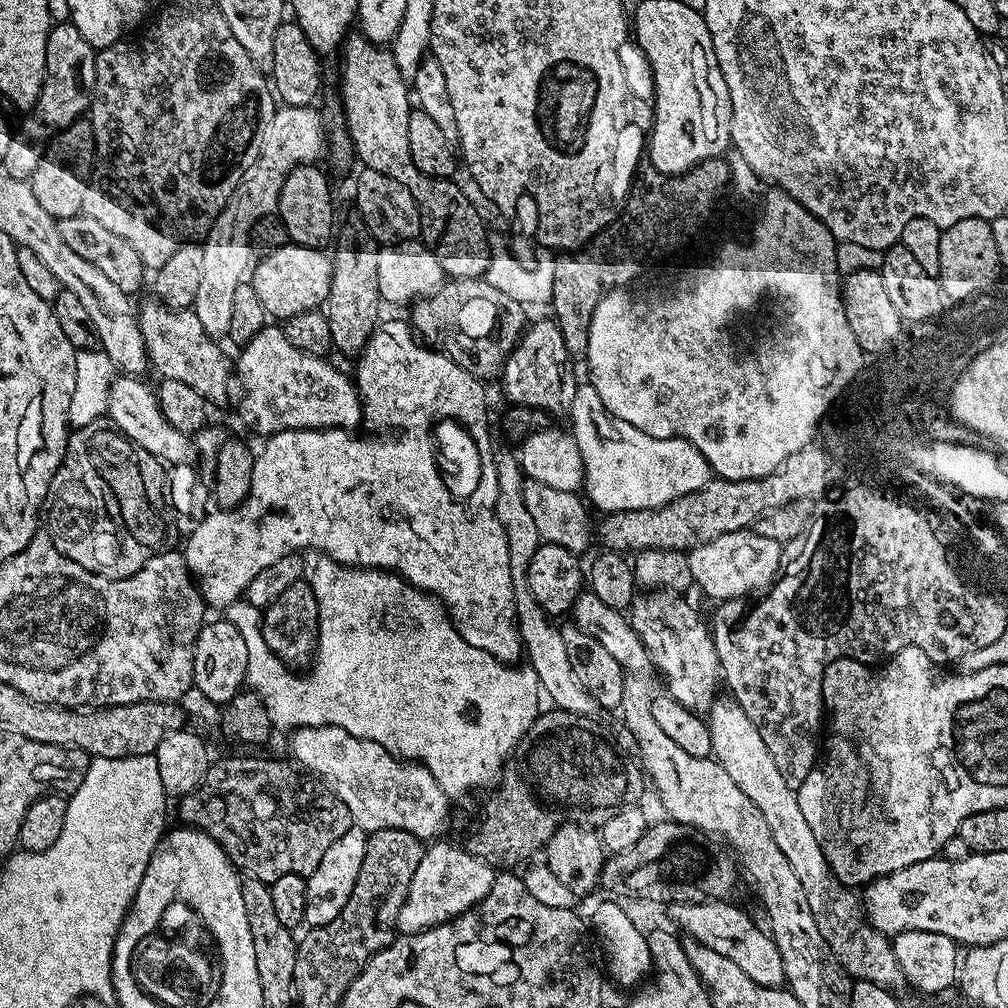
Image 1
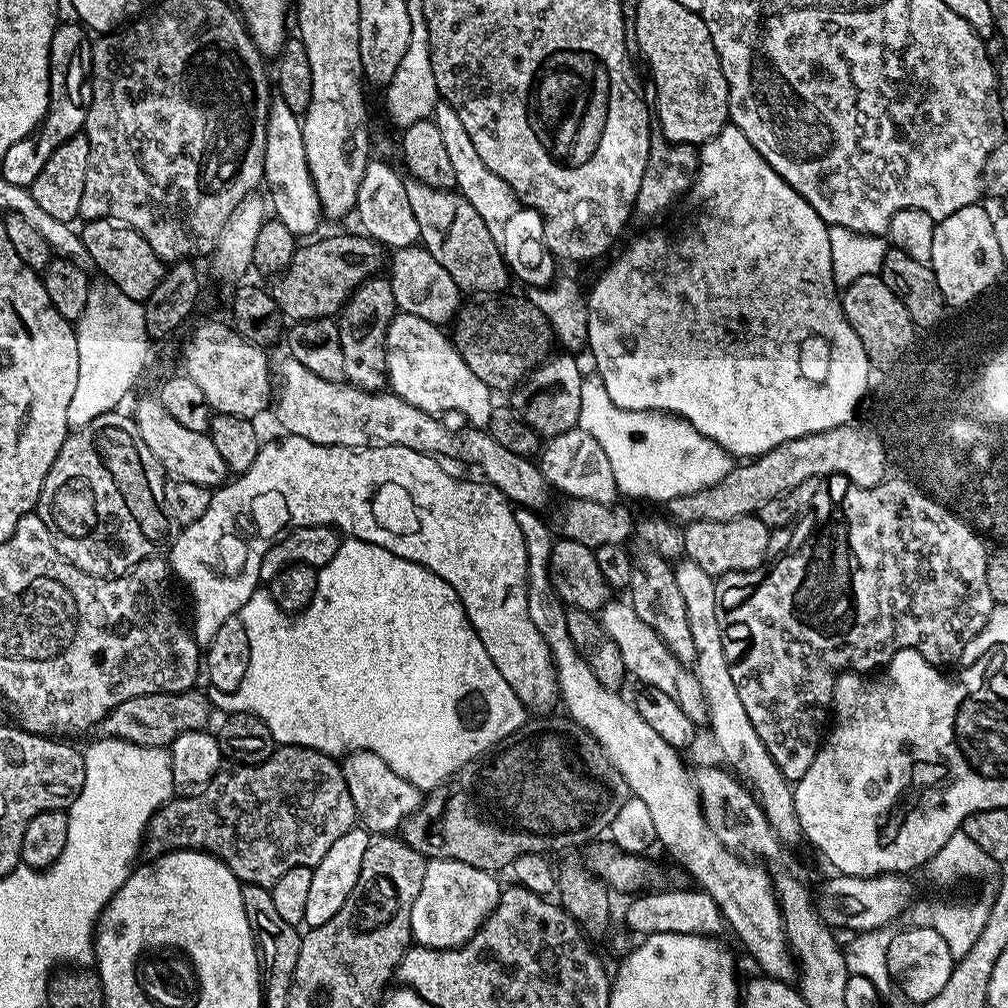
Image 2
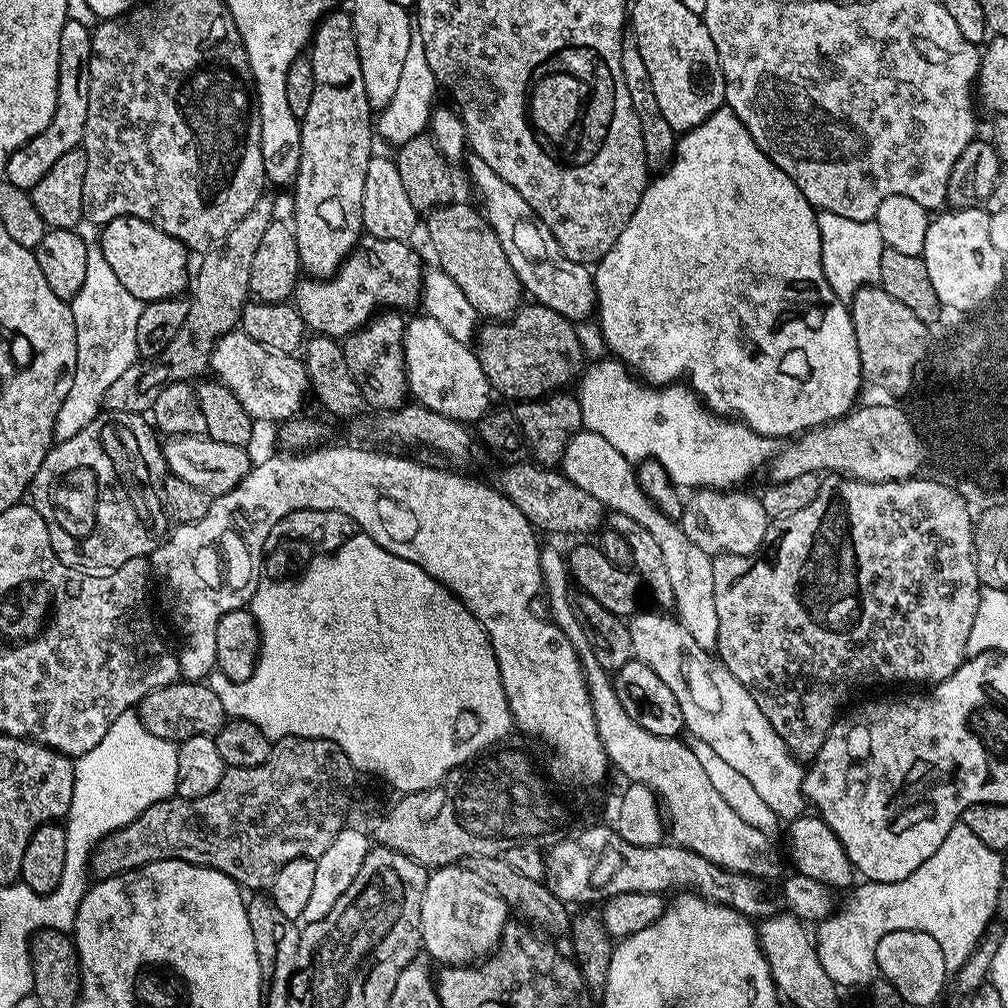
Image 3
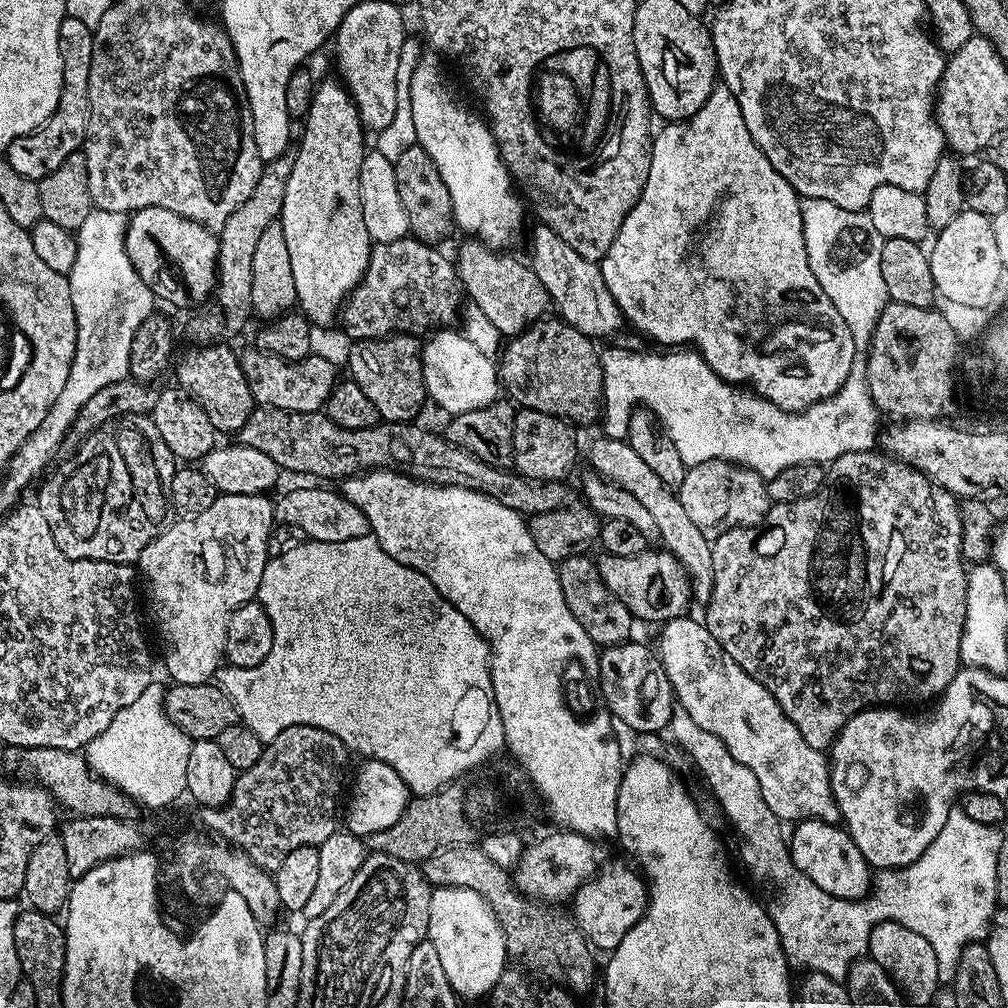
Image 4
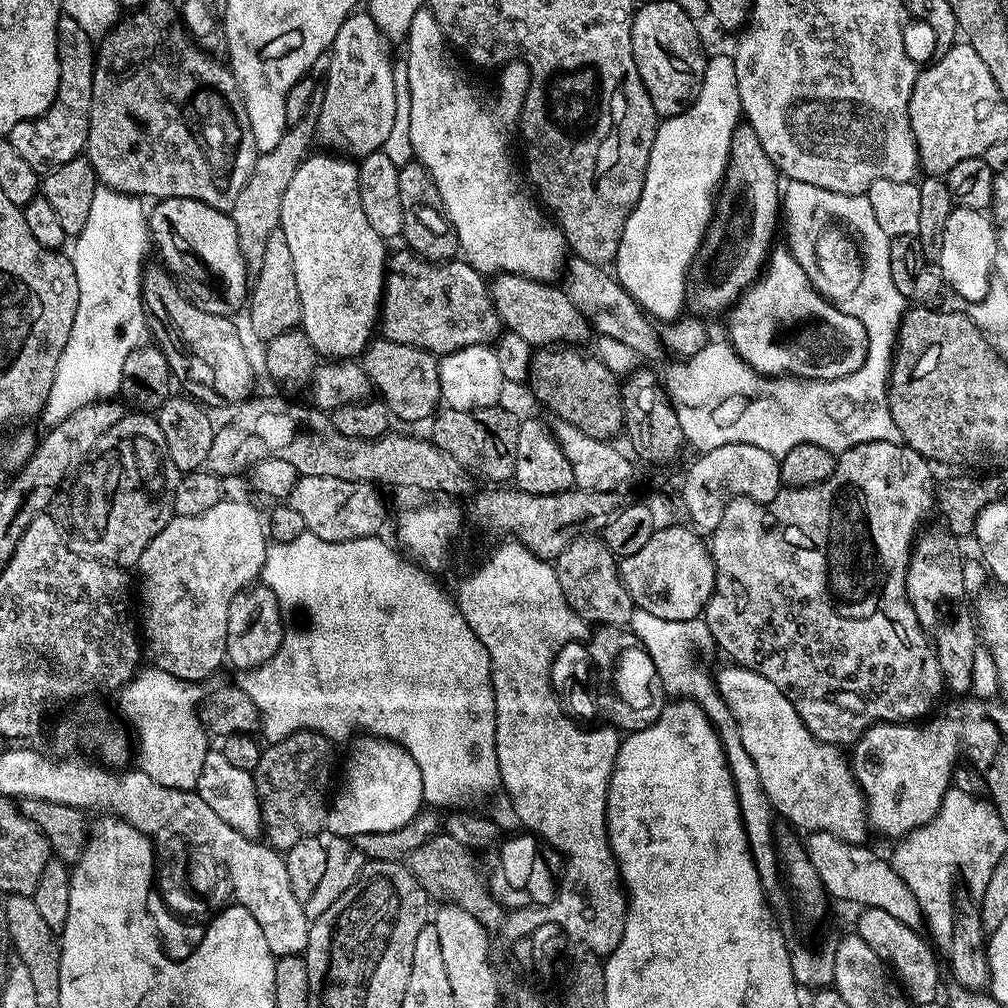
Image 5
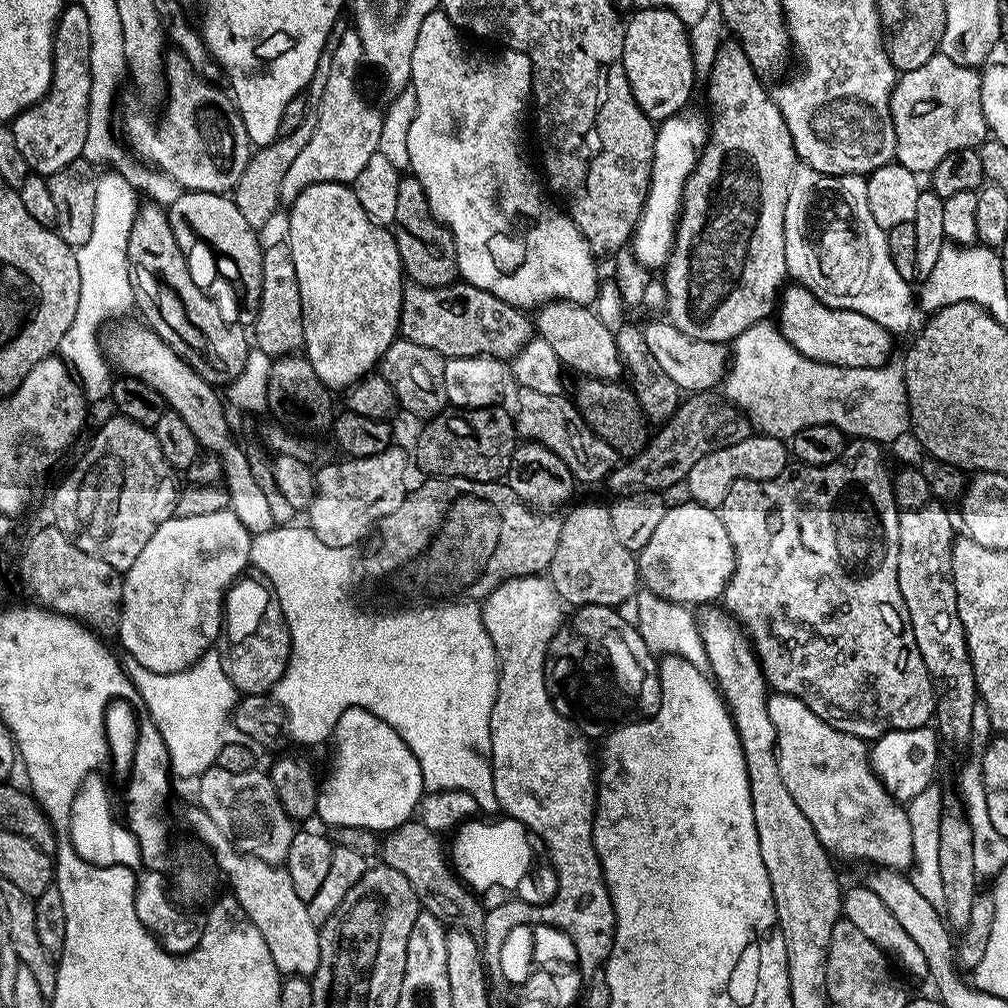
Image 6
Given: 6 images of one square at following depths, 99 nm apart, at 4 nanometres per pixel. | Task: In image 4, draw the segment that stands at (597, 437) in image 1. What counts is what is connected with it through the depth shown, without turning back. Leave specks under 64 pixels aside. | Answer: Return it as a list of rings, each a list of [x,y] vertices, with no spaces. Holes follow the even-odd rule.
[[[608,348],[600,352],[600,379],[604,387],[602,401],[602,425],[609,437],[624,438],[628,434],[628,423],[633,411],[641,406],[656,415],[664,433],[674,442],[674,450],[682,458],[686,466],[710,462],[711,460],[730,460],[734,464],[743,464],[745,468],[754,470],[760,476],[771,478],[782,474],[790,466],[799,464],[818,464],[827,466],[847,452],[867,452],[860,440],[840,440],[844,432],[848,436],[856,436],[856,432],[868,432],[868,436],[878,436],[881,427],[882,413],[872,401],[868,389],[868,370],[864,366],[854,366],[848,371],[843,388],[839,388],[832,396],[825,396],[814,404],[809,404],[804,411],[787,412],[774,406],[768,400],[757,396],[751,390],[729,384],[700,357],[695,350],[652,350],[656,352],[635,352],[632,348]],[[820,412],[828,412],[832,416],[832,424],[828,428],[820,428],[824,424],[824,416]],[[848,412],[848,428],[844,428],[844,416]],[[864,424],[864,428],[860,428]],[[880,424],[880,425],[879,425]],[[820,432],[832,432],[832,440],[820,440]]]

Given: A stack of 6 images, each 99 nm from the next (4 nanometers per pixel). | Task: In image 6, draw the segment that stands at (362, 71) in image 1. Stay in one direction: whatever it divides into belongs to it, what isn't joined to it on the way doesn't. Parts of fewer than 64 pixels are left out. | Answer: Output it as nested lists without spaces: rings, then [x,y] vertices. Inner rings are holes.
[[[554,300],[545,304],[535,313],[534,332],[537,337],[550,342],[554,354],[558,354],[561,365],[565,369],[580,372],[581,377],[593,380],[616,382],[625,375],[624,363],[616,345],[615,331],[607,328],[592,313],[591,307],[583,304],[571,304],[565,300]]]

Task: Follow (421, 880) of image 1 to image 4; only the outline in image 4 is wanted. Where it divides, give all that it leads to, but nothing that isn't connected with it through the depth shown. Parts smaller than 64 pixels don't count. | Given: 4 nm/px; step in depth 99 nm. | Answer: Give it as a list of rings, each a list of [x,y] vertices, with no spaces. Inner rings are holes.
[[[462,886],[432,888],[426,939],[438,953],[446,982],[450,982],[457,997],[479,1001],[492,992],[498,978],[502,978],[506,971],[507,964],[504,963],[508,960],[510,949],[504,940],[502,926],[498,926],[498,918],[494,918],[494,910],[490,910],[482,894],[474,890],[466,890]]]

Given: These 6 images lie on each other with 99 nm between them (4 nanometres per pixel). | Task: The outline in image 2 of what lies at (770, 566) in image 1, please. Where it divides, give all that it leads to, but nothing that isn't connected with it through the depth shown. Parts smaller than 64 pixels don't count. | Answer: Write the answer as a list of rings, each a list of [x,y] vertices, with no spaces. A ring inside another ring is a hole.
[[[756,514],[730,522],[694,522],[683,529],[683,534],[684,556],[698,562],[698,566],[713,578],[719,578],[726,572],[755,573],[770,552],[770,530]]]

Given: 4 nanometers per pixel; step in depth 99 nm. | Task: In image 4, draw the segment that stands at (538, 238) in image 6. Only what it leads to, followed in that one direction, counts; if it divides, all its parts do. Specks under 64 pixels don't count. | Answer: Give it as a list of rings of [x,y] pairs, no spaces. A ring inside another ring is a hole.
[[[421,55],[410,78],[410,107],[417,131],[416,143],[434,158],[438,174],[442,174],[442,182],[446,182],[446,190],[450,190],[455,227],[489,248],[500,250],[508,246],[504,244],[510,243],[512,236],[523,230],[526,204],[508,189],[513,187],[514,181],[500,159],[491,128],[452,93],[451,86],[444,81],[440,63],[439,55]]]

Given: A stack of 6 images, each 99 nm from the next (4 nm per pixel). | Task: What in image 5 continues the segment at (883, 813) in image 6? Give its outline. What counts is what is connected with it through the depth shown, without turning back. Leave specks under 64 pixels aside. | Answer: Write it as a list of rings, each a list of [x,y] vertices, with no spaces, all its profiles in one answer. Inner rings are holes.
[[[728,666],[720,673],[716,672],[714,679],[716,688],[730,706],[730,714],[738,722],[738,730],[742,734],[742,746],[746,746],[746,754],[754,758],[754,766],[758,766],[758,778],[762,778],[762,786],[766,790],[768,800],[772,803],[773,809],[780,812],[797,829],[804,828],[805,833],[817,832],[834,840],[839,844],[850,846],[851,848],[863,848],[868,836],[868,812],[871,811],[871,796],[859,776],[859,765],[857,757],[851,747],[845,746],[841,741],[831,740],[823,736],[814,738],[812,732],[802,722],[798,710],[770,682],[770,678],[762,678],[749,668],[739,666]]]

